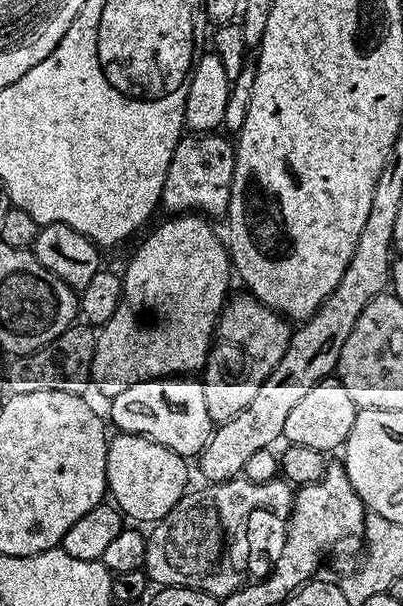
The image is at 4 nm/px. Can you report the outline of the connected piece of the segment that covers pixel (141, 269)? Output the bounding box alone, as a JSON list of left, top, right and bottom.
[90,215,232,399]

